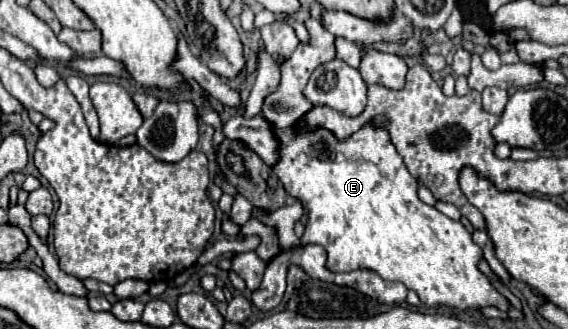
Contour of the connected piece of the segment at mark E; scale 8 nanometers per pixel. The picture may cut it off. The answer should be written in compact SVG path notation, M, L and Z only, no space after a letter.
M310 18L310 20L306 22L306 28L308 28L308 32L310 32L310 42L308 42L308 44L298 44L298 48L294 50L294 54L282 64L282 82L280 82L278 90L272 92L272 94L266 98L264 106L262 106L262 116L274 126L274 130L276 130L280 142L282 142L282 144L280 144L280 162L274 166L274 174L282 180L286 192L288 192L290 196L294 196L296 200L302 202L304 212L306 212L306 218L308 218L306 230L304 230L304 236L300 238L300 242L302 242L302 244L320 244L320 246L326 250L326 266L328 266L328 270L332 270L332 272L352 272L352 270L360 270L360 268L372 270L372 272L376 272L376 274L378 274L380 278L384 278L384 280L392 280L392 282L402 282L402 284L406 284L406 288L408 288L408 290L414 290L414 292L418 294L418 298L420 298L426 306L444 304L444 306L458 308L458 310L480 310L480 308L486 308L486 306L496 306L498 310L504 310L504 312L510 310L510 308L512 308L510 302L494 288L494 284L490 282L490 278L488 278L484 272L478 270L478 262L482 260L482 248L480 248L478 244L474 244L472 234L468 234L468 230L466 230L460 222L450 220L448 216L444 216L442 212L438 212L434 206L428 206L428 204L424 204L424 202L418 198L416 178L412 178L410 172L406 170L406 166L404 166L402 158L398 156L396 148L390 144L388 132L386 132L384 128L374 128L372 124L366 124L360 132L356 132L352 138L342 140L342 142L336 140L336 136L334 136L332 132L324 130L324 128L320 128L320 130L316 130L316 132L296 134L296 130L294 130L296 122L312 108L312 102L308 102L308 100L304 98L302 90L304 90L304 86L306 86L310 74L316 70L316 66L320 66L320 64L324 64L324 62L330 62L330 60L334 58L334 36L332 36L318 20L314 20L314 18Z

